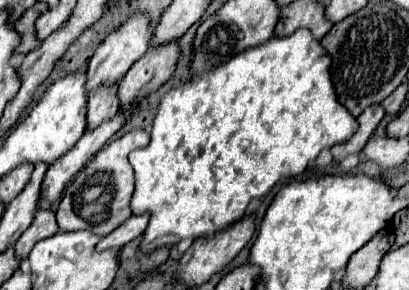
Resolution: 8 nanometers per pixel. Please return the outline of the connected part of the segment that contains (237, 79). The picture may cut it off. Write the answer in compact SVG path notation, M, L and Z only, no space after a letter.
M298 28L292 36L272 36L266 44L248 48L208 74L166 92L154 118L150 144L130 152L130 164L136 172L132 214L152 214L140 244L142 252L178 244L184 238L210 236L234 224L244 216L250 200L268 194L282 178L302 174L320 150L346 142L358 122L336 100L330 64L332 58L324 52L320 40L310 30Z

